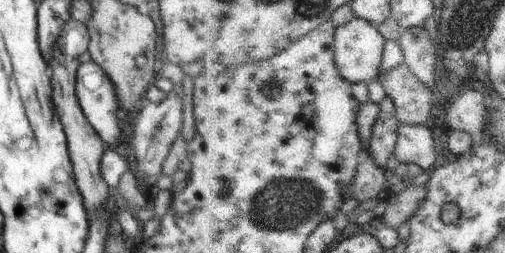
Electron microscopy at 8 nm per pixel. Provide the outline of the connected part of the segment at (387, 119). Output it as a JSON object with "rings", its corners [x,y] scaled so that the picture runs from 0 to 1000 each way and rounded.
{"rings":[[[764,379],[756,419],[758,431],[741,518],[735,609],[752,656],[768,668],[774,625],[784,617],[788,593],[796,482],[788,466],[784,403],[772,379]]]}

